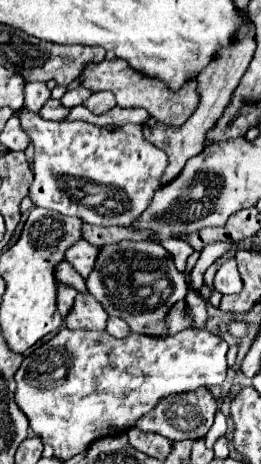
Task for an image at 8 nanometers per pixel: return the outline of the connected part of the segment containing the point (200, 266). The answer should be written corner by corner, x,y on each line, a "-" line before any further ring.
212,242
212,244
208,244
208,246
200,252
200,258
198,258
198,262
196,262
194,270
192,270
192,286
194,286
196,290
202,288
202,276
204,276
204,272
208,270
208,266
210,266
214,260
218,260
224,252
228,252
230,246
232,246
232,244
226,244
226,242

